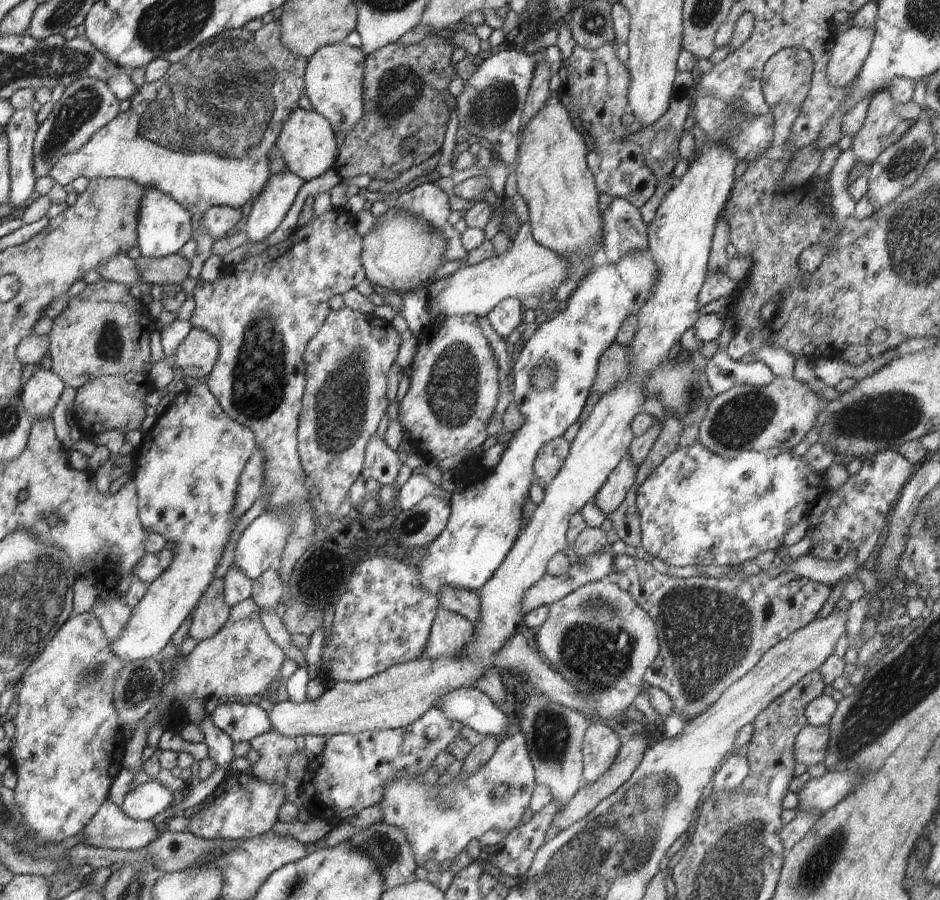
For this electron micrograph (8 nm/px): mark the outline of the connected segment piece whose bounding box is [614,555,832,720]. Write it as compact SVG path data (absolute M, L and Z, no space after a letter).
M615 555L614 567L620 575L625 574L629 578L630 596L646 611L658 632L659 653L644 673L644 681L649 686L664 689L671 698L673 709L686 720L696 718L714 704L731 684L748 674L775 644L816 619L832 592L830 585L786 570L784 562L742 580L734 576L720 580L700 576L684 579L671 577L656 571L640 555Z

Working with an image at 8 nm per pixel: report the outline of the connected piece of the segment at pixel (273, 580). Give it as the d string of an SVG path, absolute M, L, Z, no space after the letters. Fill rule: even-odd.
M277 567L263 572L257 579L254 579L252 586L251 598L262 612L275 610L282 598L282 594L286 592Z

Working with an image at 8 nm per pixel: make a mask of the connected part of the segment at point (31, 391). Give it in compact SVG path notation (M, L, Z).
M40 363L36 365L34 374L18 394L31 420L51 418L65 386L62 378L56 376L51 368L45 369Z

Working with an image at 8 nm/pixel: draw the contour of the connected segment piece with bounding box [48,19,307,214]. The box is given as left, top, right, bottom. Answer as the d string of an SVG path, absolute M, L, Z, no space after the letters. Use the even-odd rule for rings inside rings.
M272 20L268 24L264 24L256 32L250 32L248 29L235 28L232 30L225 30L222 34L217 34L214 38L200 44L196 50L193 50L184 56L184 60L180 60L176 64L171 64L168 72L157 81L151 83L144 83L142 86L137 87L135 93L129 98L130 107L128 110L118 113L118 116L100 128L90 140L88 144L84 144L82 148L64 154L48 172L48 176L60 184L72 184L79 176L85 176L88 179L99 178L116 178L128 179L136 181L144 188L156 188L160 192L172 197L180 206L183 206L191 214L204 214L210 208L216 206L234 206L235 208L242 209L242 206L248 200L254 201L256 196L264 190L264 186L268 184L270 174L270 164L268 160L269 150L274 146L277 141L278 135L282 132L286 120L290 118L290 114L300 107L298 101L300 96L304 93L304 75L307 61L300 56L294 56L280 40L280 20Z

